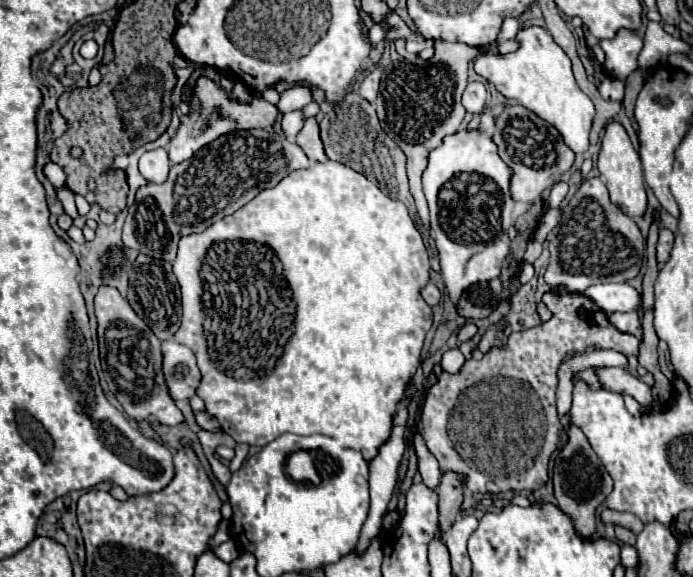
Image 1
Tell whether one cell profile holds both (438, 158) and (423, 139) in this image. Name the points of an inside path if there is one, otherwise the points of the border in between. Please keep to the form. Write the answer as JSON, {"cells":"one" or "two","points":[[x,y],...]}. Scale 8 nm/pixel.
{"cells":"two","points":[[427,229],[429,227],[429,208],[423,191],[421,177],[427,166],[429,151],[440,146],[442,138],[457,132],[464,125]]}

